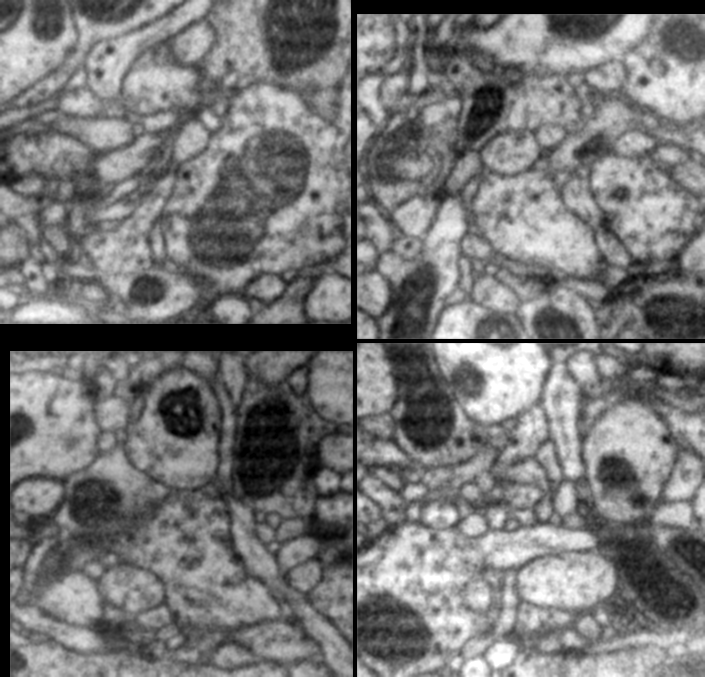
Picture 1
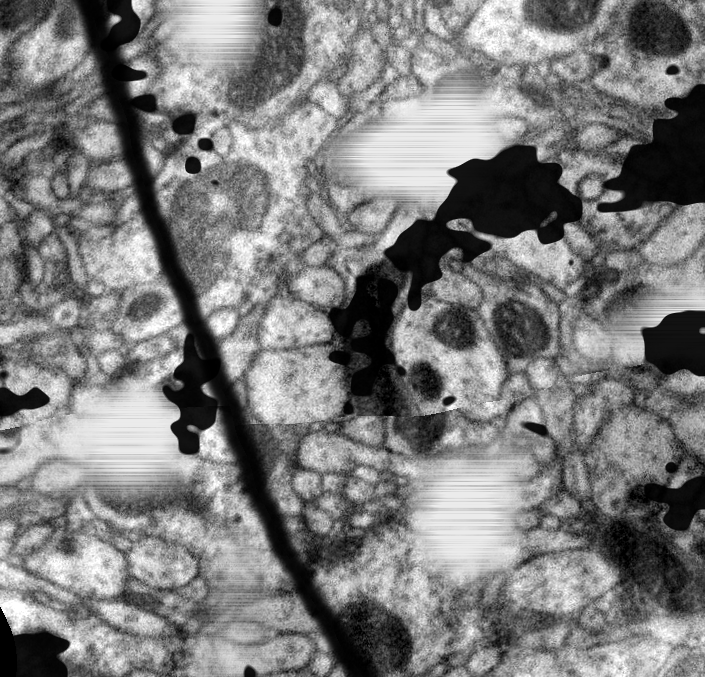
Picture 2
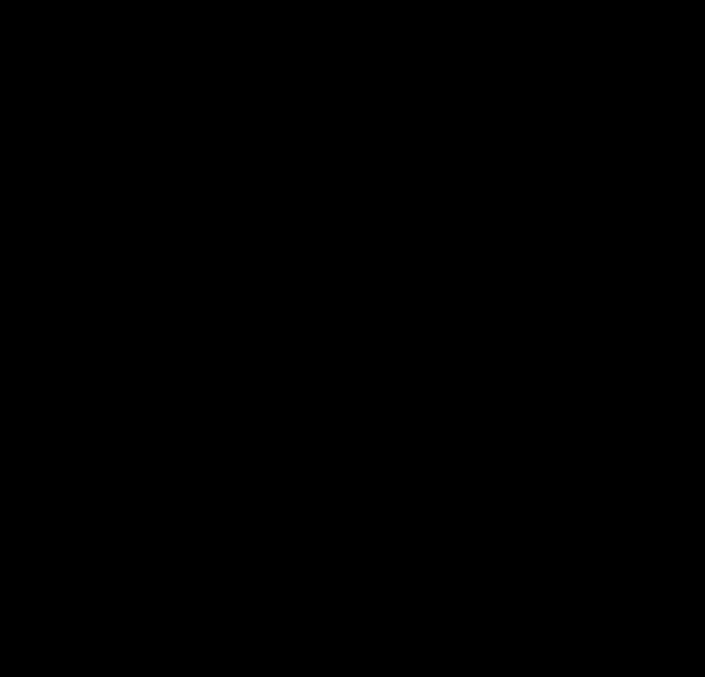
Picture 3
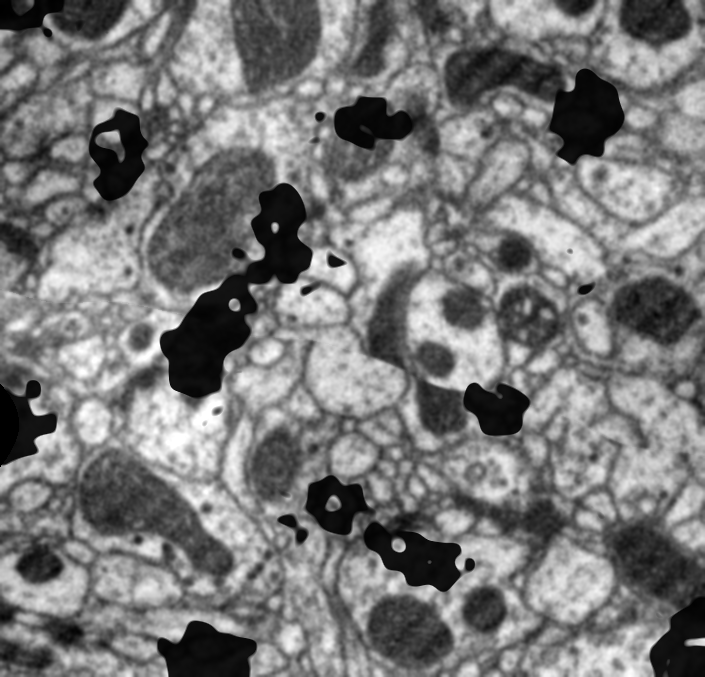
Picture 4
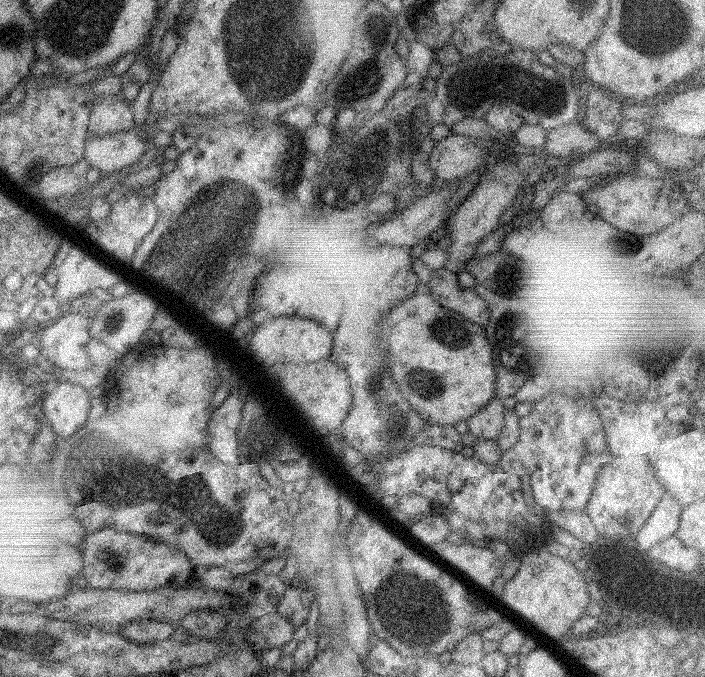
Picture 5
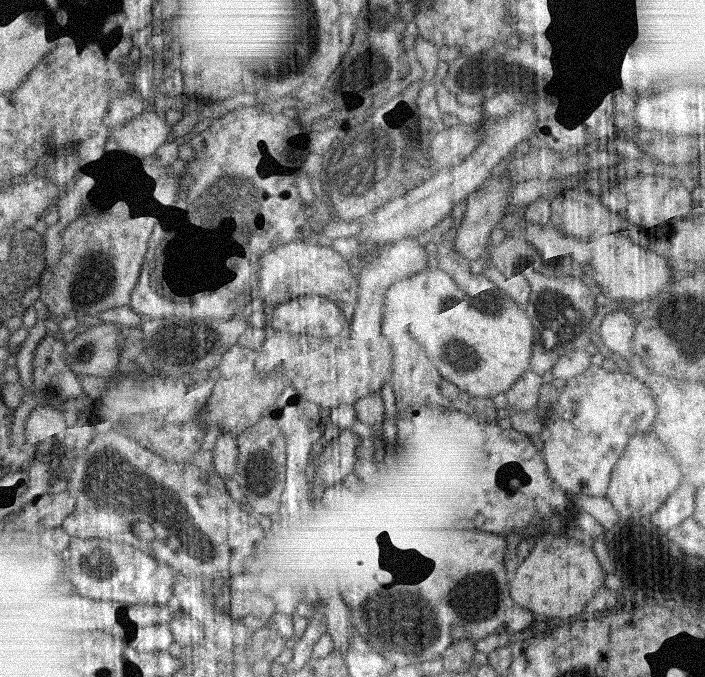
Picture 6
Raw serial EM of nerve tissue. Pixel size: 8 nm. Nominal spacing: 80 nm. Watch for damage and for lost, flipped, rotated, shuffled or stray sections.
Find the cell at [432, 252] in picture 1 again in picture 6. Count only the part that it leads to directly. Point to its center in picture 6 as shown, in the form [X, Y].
[416, 382]

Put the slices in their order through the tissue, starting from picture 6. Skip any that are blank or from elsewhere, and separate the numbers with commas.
6, 5, 4, 2, 1

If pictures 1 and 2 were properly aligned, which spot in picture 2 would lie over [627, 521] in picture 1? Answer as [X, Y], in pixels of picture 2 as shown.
[630, 519]

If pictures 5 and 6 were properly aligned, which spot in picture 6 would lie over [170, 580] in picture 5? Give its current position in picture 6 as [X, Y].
[160, 592]

